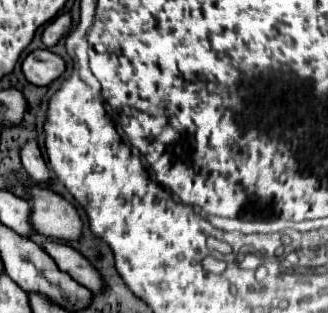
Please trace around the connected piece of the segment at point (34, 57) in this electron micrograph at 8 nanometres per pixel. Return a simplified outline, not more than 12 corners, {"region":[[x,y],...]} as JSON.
{"region":[[47,48],[23,60],[23,74],[35,86],[49,86],[65,60]]}

